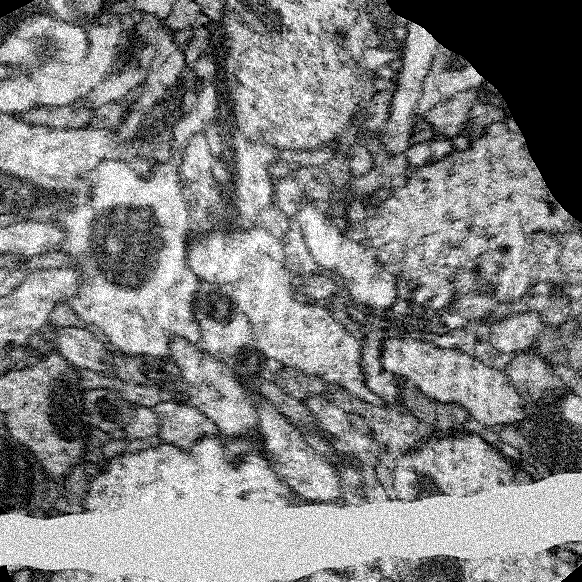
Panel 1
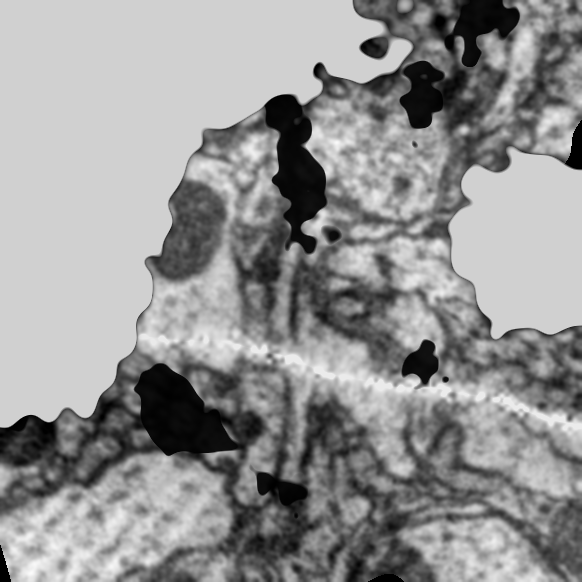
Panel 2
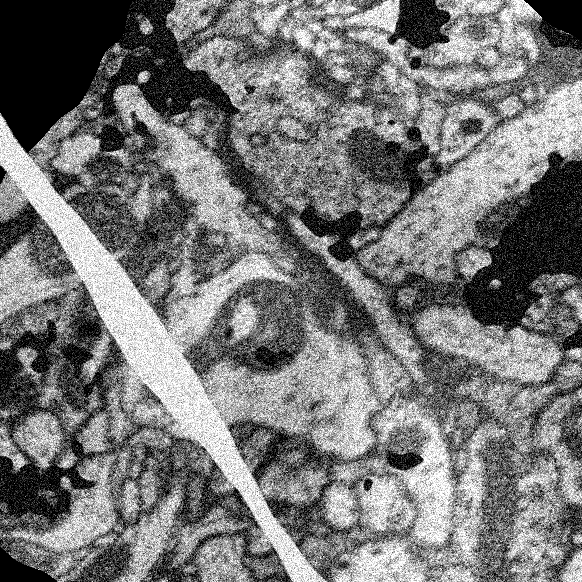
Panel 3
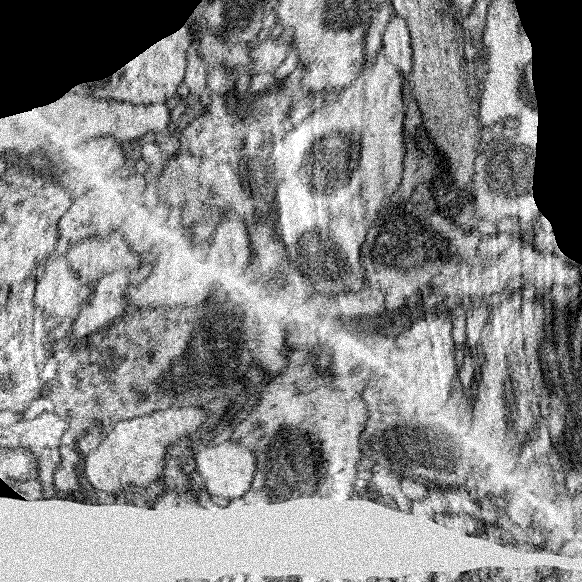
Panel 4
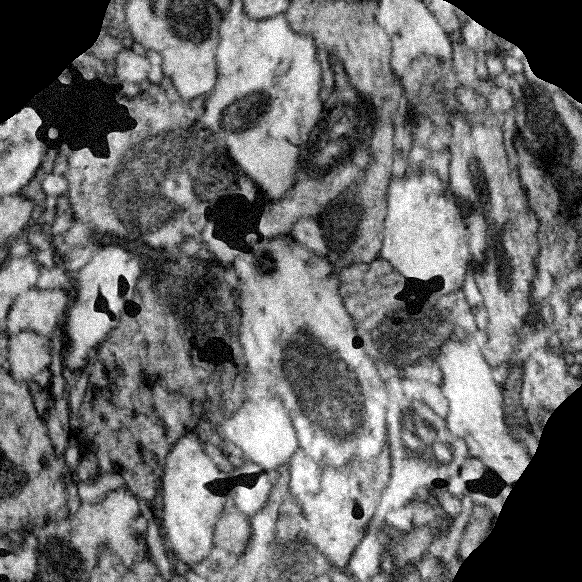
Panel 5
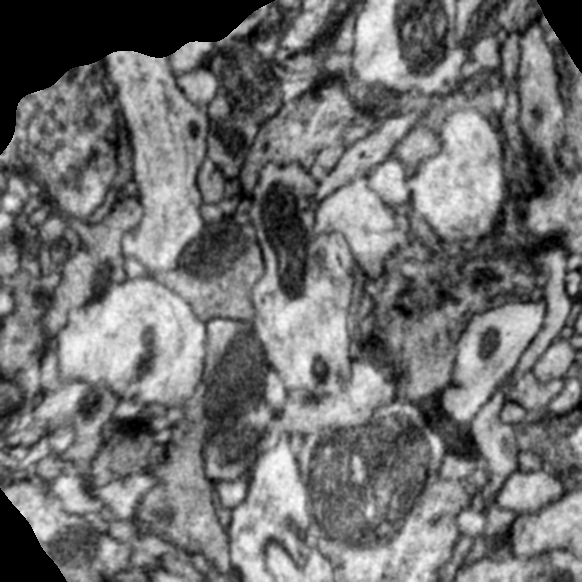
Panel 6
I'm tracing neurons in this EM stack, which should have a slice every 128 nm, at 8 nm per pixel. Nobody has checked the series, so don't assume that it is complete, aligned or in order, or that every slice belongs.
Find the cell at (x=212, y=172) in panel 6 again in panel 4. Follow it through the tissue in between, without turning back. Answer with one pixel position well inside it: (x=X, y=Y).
(x=386, y=481)

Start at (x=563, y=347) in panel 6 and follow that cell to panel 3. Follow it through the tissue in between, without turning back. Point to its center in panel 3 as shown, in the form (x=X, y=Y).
(x=413, y=447)

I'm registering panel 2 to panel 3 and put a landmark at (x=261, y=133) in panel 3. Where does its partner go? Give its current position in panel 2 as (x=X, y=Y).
(x=339, y=86)

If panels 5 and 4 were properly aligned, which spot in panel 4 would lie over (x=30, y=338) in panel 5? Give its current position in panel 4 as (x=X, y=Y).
(x=71, y=270)

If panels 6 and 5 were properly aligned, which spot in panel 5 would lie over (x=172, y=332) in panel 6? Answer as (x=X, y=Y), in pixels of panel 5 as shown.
(x=420, y=249)

